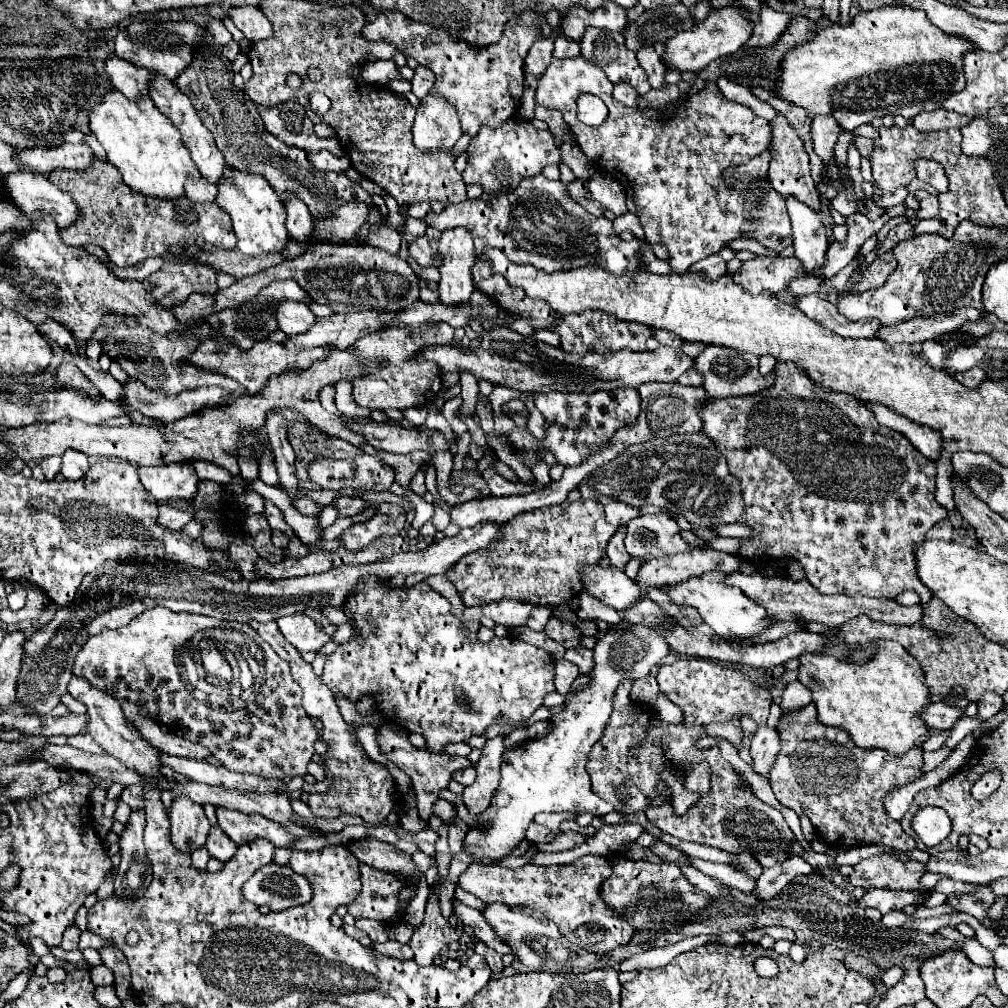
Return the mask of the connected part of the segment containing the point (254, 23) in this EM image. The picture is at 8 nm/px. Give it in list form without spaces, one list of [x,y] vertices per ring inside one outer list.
[[[245,5],[245,7],[231,9],[229,15],[231,15],[231,21],[235,23],[235,27],[239,31],[243,31],[243,35],[249,43],[257,43],[261,39],[273,37],[273,27],[261,9],[253,7],[253,5]]]

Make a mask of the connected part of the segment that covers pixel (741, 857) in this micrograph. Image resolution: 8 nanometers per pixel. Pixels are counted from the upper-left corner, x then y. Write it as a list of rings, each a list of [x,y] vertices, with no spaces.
[[[739,851],[739,853],[735,853],[735,857],[739,861],[739,867],[737,865],[731,865],[731,867],[739,869],[741,873],[745,873],[751,879],[759,879],[759,875],[763,873],[763,867],[757,865],[757,859],[753,859],[753,855],[749,855],[747,851]]]

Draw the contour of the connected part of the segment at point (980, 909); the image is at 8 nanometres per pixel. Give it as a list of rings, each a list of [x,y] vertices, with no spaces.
[[[977,885],[977,891],[973,895],[967,895],[967,897],[957,897],[957,895],[951,895],[947,899],[949,905],[953,905],[955,909],[961,909],[963,913],[969,913],[973,917],[977,917],[981,921],[981,925],[985,927],[1001,927],[1003,925],[1003,919],[989,919],[987,917],[987,909],[995,903],[995,893],[985,887],[985,885]]]

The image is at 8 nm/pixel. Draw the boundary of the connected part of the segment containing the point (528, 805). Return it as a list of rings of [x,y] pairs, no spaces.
[[[625,625],[625,629],[615,635],[605,635],[605,641],[597,641],[593,653],[595,669],[589,673],[589,687],[577,693],[561,713],[551,717],[553,731],[539,741],[525,741],[503,753],[501,783],[493,793],[491,805],[479,815],[479,821],[465,837],[465,853],[471,857],[471,863],[495,865],[503,857],[509,857],[525,839],[525,831],[533,817],[541,811],[573,811],[591,815],[607,815],[613,811],[609,803],[591,791],[589,773],[585,769],[587,753],[603,737],[617,685],[627,677],[647,677],[651,669],[671,653],[671,647],[657,631],[645,625]]]

